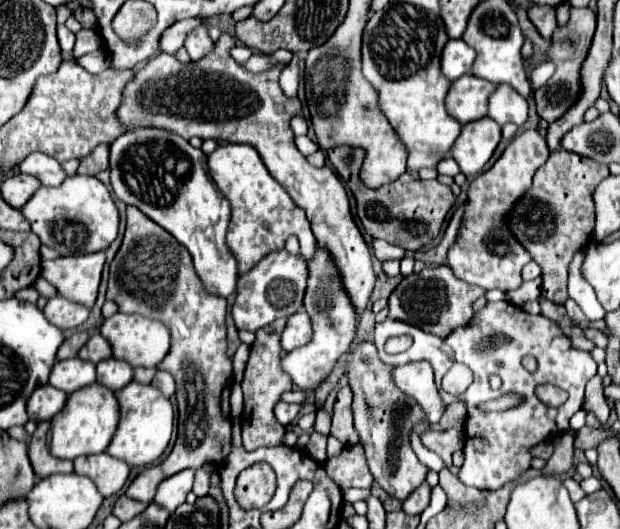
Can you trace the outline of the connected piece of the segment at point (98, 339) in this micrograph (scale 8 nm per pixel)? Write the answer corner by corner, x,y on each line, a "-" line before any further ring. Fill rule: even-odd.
92,335
84,347
86,347
86,359
92,363
98,363
102,359
112,357
112,349
102,335

